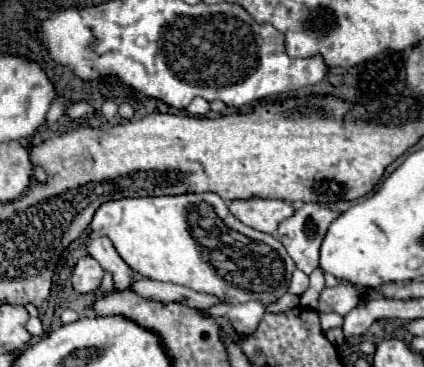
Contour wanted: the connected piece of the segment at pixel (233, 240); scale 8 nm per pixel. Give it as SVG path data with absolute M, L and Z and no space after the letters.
M185 193L185 195L173 195L173 197L137 197L137 199L119 199L119 201L109 201L109 203L103 203L99 207L99 211L95 213L93 221L91 221L91 237L95 235L107 235L117 253L121 255L121 259L133 269L137 271L139 275L147 277L147 279L155 279L155 281L167 281L167 283L177 283L177 285L185 285L193 291L199 291L199 293L207 293L207 295L215 295L221 303L225 305L239 305L239 303L247 303L247 301L257 301L257 303L275 303L279 297L283 297L289 289L289 279L291 279L291 273L295 269L295 263L293 259L287 255L283 243L269 235L269 233L261 233L261 231L255 231L247 225L243 225L241 221L237 221L231 213L229 213L229 207L227 203L217 195L217 193Z

